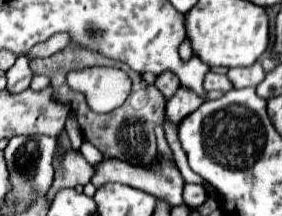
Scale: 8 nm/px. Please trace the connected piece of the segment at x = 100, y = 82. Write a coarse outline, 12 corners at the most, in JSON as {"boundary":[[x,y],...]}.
{"boundary":[[116,66],[68,72],[70,90],[96,112],[122,106],[130,78]]}

